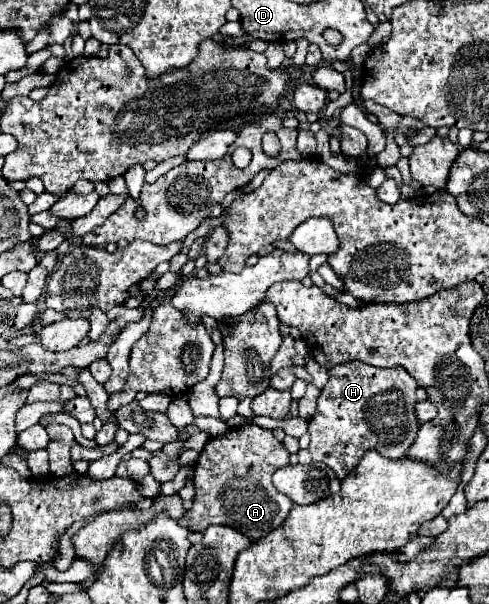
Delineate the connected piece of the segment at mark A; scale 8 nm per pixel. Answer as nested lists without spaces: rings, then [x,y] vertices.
[[[244,424],[224,436],[210,438],[194,466],[194,506],[178,522],[192,532],[204,532],[210,524],[226,524],[250,540],[262,538],[266,532],[278,528],[292,508],[290,498],[270,484],[276,468],[288,464],[288,458],[290,452],[274,438],[272,430],[256,424]]]

